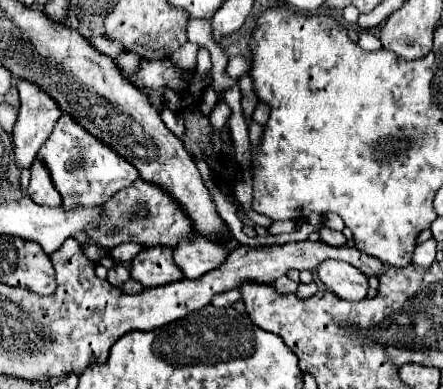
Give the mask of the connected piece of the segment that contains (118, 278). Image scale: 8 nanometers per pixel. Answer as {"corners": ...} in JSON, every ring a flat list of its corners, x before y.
{"corners":[[119,265,119,267,115,267,115,269,109,269,107,281,109,281,113,287,121,287,129,277,131,277,129,271,127,271,123,265]]}

